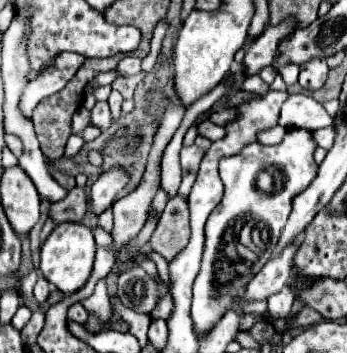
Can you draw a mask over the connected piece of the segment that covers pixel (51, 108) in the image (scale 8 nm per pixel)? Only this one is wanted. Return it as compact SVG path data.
M86 59L84 65L76 71L76 75L66 83L64 89L60 89L52 97L44 97L38 103L38 107L34 109L32 121L34 121L38 141L40 141L40 149L48 159L56 159L56 157L64 155L64 145L66 145L66 141L70 137L70 121L72 121L72 115L82 105L82 91L86 87L86 83L90 83L98 73L106 73L106 71L110 71L114 67L116 67L116 59Z

